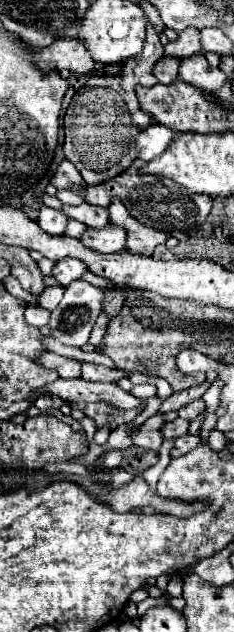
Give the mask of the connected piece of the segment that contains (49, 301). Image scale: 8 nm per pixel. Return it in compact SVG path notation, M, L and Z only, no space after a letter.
M62 286L46 288L38 298L39 304L49 311L54 310L61 301L64 291L65 288Z

